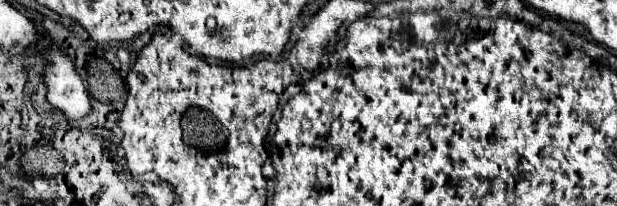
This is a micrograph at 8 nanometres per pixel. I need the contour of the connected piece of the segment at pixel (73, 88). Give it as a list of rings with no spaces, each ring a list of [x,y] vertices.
[[[61,51],[43,53],[43,59],[49,63],[49,69],[43,73],[43,81],[49,89],[47,101],[59,111],[67,113],[67,117],[85,117],[91,109],[91,101],[73,61]]]

